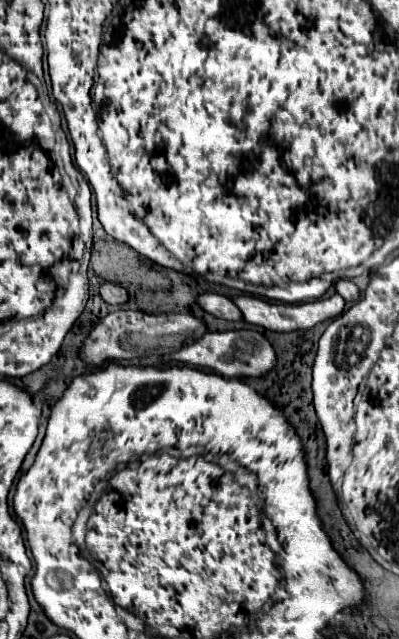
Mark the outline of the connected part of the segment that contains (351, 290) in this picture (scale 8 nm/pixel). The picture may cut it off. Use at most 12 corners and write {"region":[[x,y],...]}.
{"region":[[339,280],[335,288],[347,302],[359,298],[359,288],[351,280]]}

